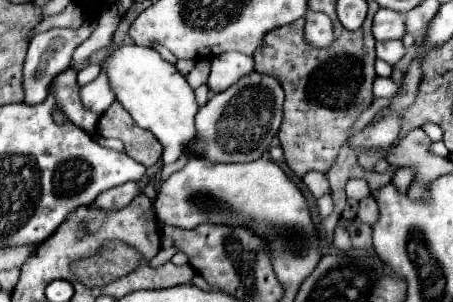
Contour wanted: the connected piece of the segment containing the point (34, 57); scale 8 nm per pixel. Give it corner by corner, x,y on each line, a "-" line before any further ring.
85,22
79,30
67,30
67,28
53,28
49,32
37,34
27,50
27,58
25,58
25,66
23,66
23,92
25,92
25,104
39,104
45,100
47,96
47,88
51,84
51,76
67,70
69,62
71,62
71,54
73,50
91,36
91,32
95,30
95,22

